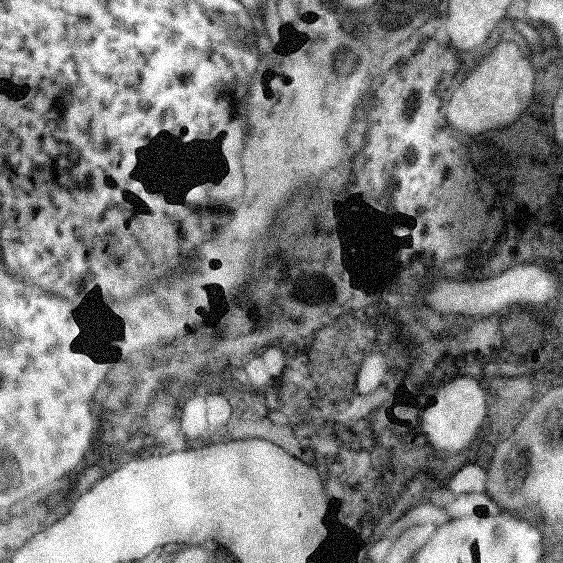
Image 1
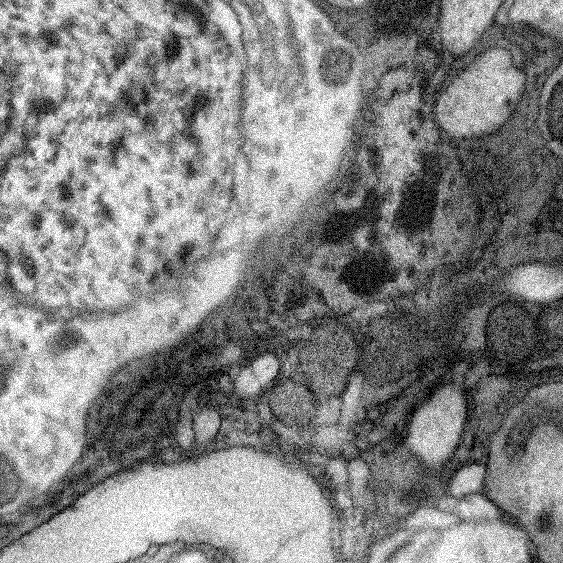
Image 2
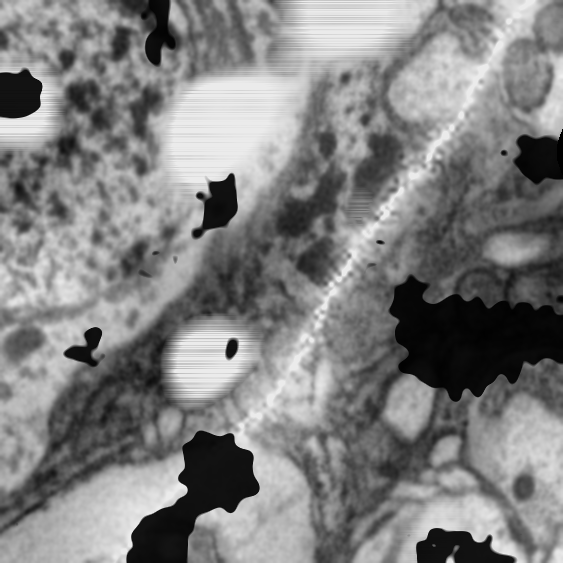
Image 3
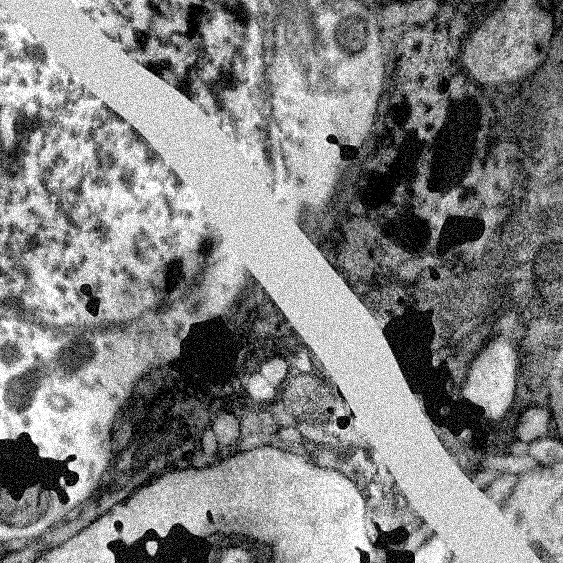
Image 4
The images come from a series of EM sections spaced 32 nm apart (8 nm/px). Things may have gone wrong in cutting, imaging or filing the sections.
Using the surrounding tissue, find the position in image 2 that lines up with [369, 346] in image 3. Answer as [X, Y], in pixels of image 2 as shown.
[397, 374]

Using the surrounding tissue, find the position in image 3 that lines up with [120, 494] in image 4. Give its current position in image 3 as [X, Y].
[57, 485]

